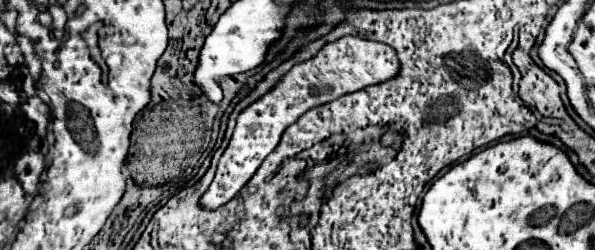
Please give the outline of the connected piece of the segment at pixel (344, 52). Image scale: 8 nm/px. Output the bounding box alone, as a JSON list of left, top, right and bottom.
[201,37,401,211]

